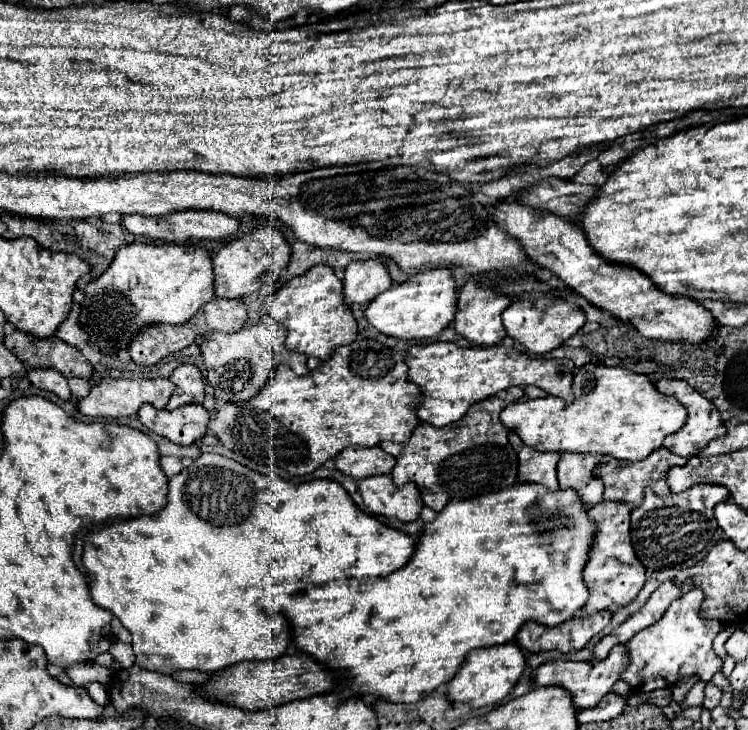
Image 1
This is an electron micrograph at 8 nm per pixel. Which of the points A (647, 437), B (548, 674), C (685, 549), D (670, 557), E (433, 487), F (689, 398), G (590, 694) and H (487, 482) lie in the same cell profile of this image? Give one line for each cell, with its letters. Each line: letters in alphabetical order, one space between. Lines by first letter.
A
B G
C D
E H
F

